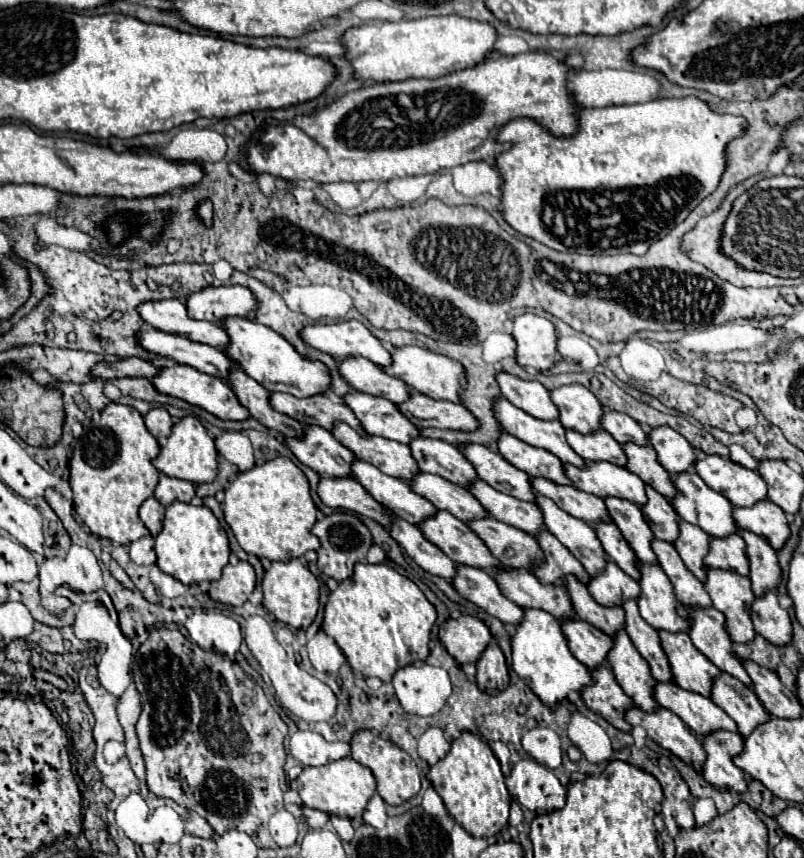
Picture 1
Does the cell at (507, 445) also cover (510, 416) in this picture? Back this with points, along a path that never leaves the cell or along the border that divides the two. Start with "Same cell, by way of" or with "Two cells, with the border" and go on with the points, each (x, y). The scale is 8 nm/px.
Two cells, with the border (503, 431), (516, 436), (516, 438), (526, 442), (526, 444), (530, 444), (530, 446), (548, 450), (548, 452), (560, 458), (565, 465)

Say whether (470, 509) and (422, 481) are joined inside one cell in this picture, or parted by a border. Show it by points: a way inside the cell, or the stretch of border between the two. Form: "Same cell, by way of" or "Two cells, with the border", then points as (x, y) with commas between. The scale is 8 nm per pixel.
Same cell, by way of (460, 497)

